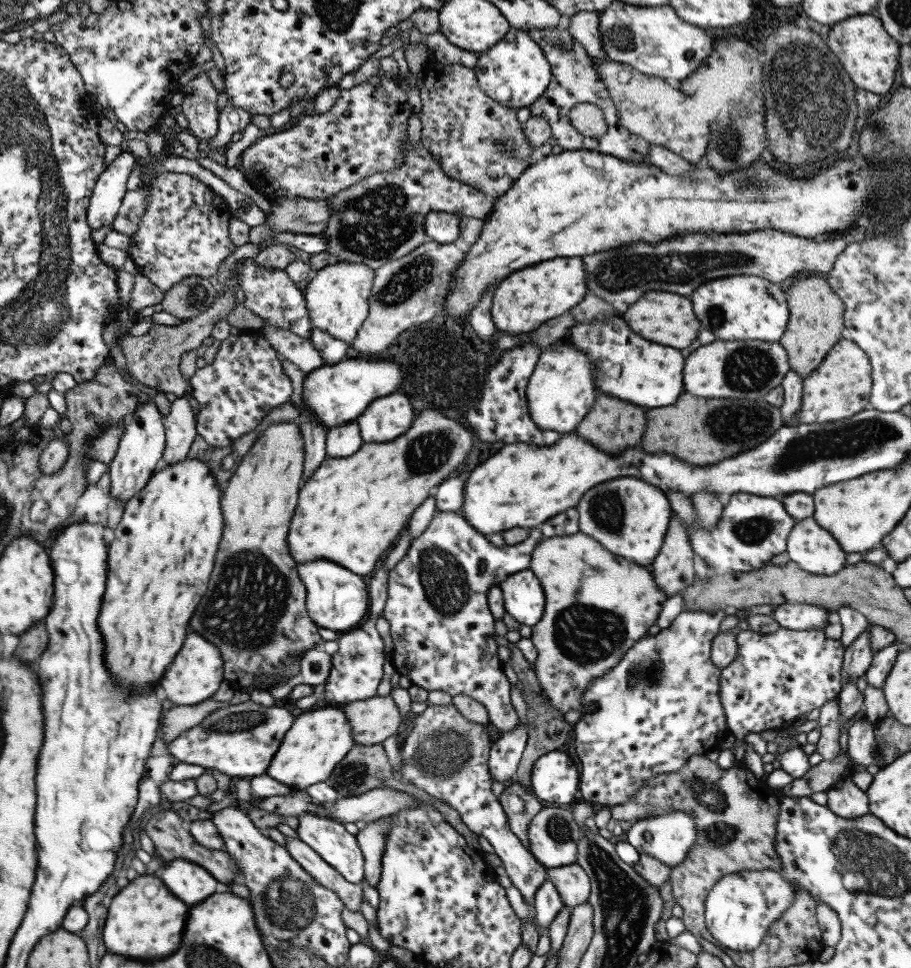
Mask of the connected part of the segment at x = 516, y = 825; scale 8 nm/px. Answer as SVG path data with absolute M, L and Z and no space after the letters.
M514 778L504 787L497 800L507 817L509 829L517 835L520 843L526 848L529 822L543 808L543 804L529 789L521 786Z

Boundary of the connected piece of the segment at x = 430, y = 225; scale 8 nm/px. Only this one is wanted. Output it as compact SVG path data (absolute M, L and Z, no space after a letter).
M429 212L423 222L426 240L451 244L459 238L459 216L445 212Z

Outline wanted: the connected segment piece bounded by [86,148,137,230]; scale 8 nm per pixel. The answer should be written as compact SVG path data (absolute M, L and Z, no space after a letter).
M122 149L101 172L92 188L86 208L87 225L91 230L111 225L125 194L125 181L137 158Z

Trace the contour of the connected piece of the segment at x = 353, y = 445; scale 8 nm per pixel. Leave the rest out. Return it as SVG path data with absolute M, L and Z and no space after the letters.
M356 419L344 425L332 426L326 430L324 449L329 458L341 458L352 455L361 445Z

